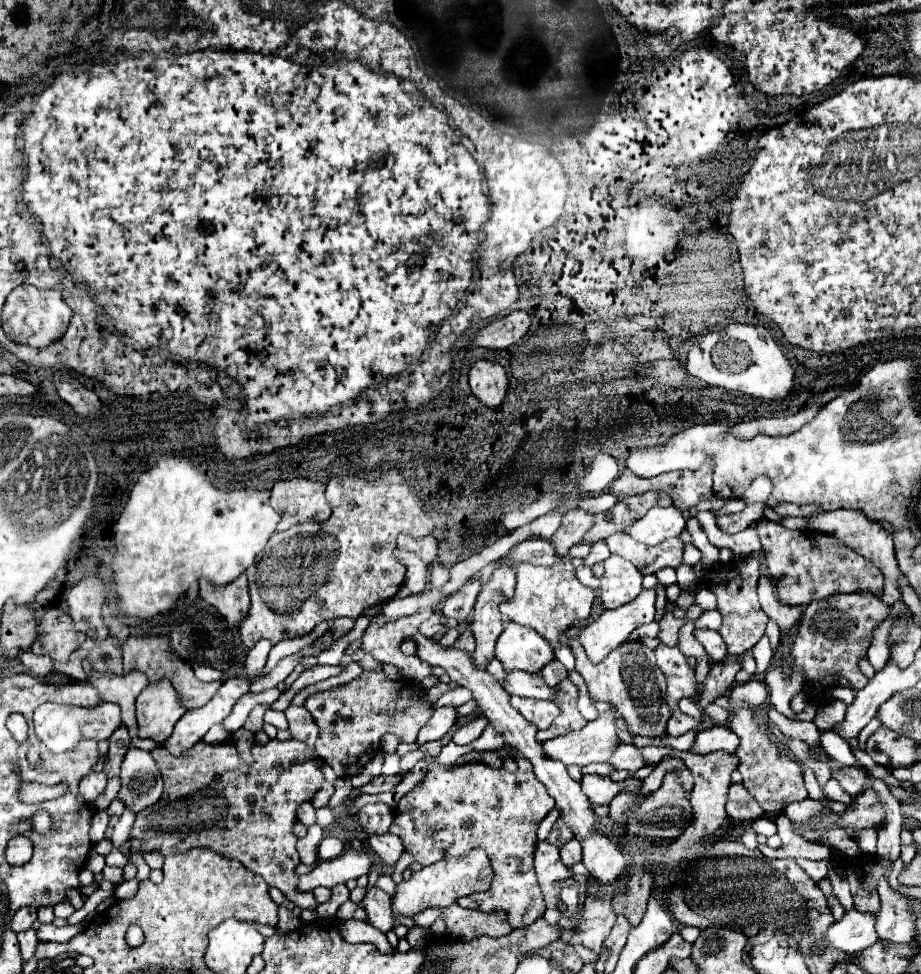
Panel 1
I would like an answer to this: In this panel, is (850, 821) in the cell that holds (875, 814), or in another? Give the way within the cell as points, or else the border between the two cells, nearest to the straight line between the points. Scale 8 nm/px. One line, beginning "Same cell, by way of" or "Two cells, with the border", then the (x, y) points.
Same cell, by way of (862, 813)

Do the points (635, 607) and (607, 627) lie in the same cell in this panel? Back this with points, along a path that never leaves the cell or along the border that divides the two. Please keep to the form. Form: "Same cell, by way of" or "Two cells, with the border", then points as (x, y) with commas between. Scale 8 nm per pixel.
Same cell, by way of (621, 614)

